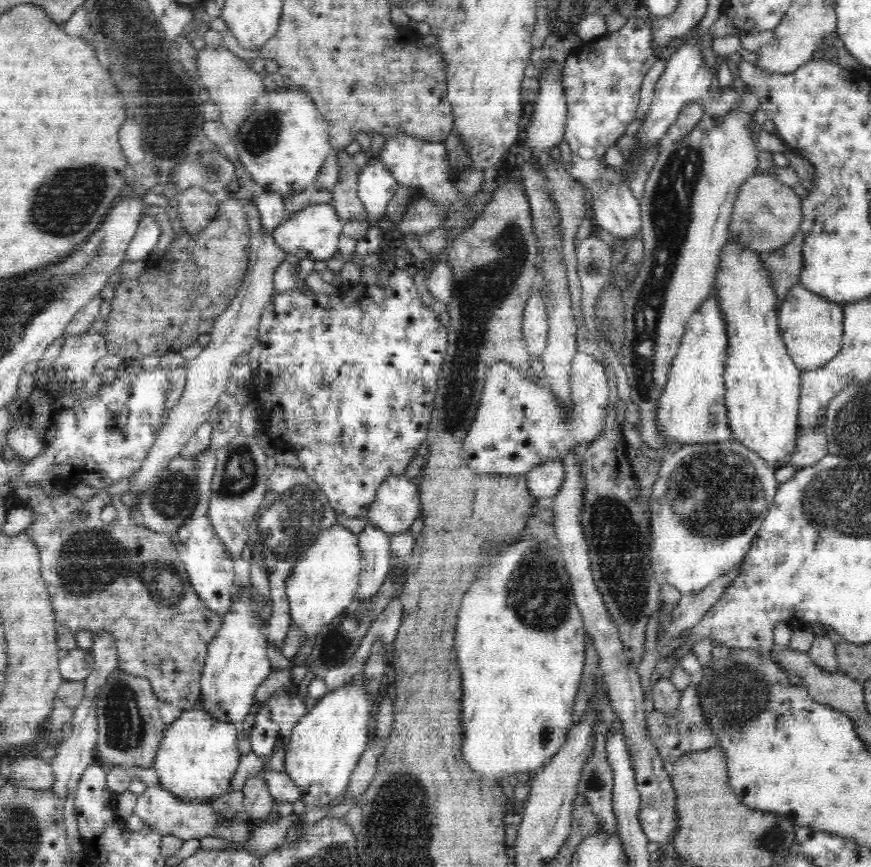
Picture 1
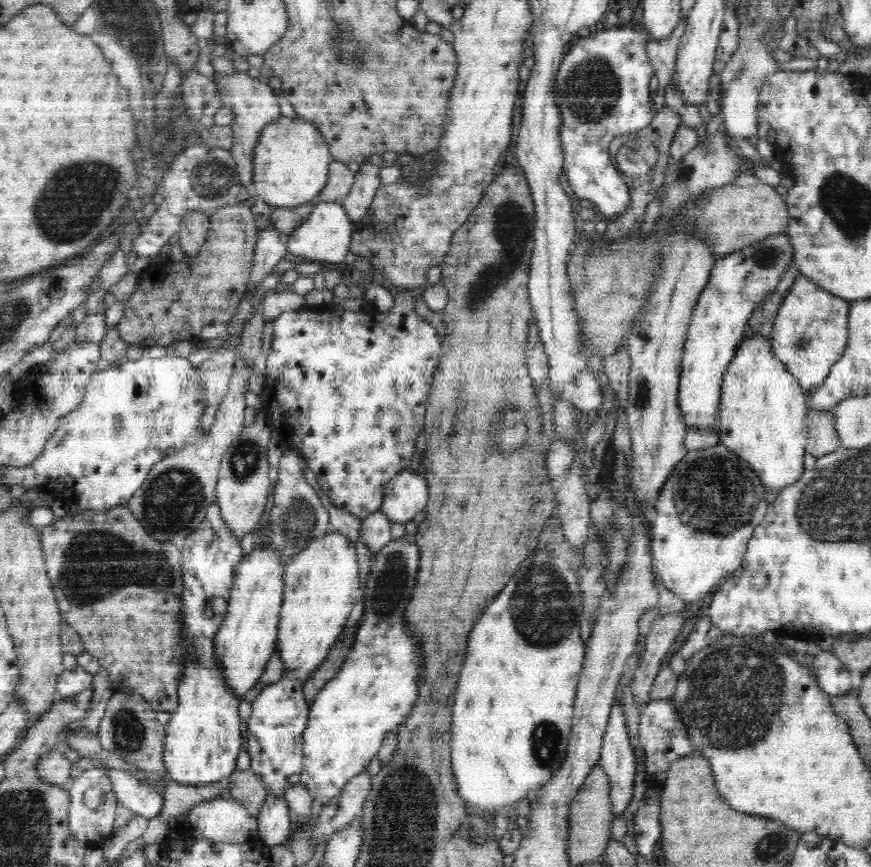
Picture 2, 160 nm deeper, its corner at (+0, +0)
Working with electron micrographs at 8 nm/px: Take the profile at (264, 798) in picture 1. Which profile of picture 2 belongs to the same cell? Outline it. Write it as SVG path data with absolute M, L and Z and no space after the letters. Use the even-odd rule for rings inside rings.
M236 770L230 777L227 789L230 796L256 816L267 798L266 789L260 777L250 770Z

